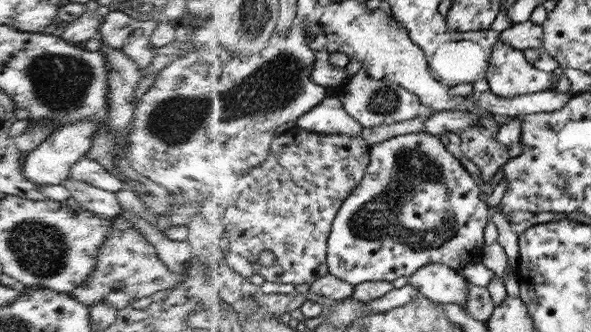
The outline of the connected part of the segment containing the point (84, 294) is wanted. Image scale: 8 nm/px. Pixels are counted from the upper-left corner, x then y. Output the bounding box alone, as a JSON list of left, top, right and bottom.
[71,216,185,310]

